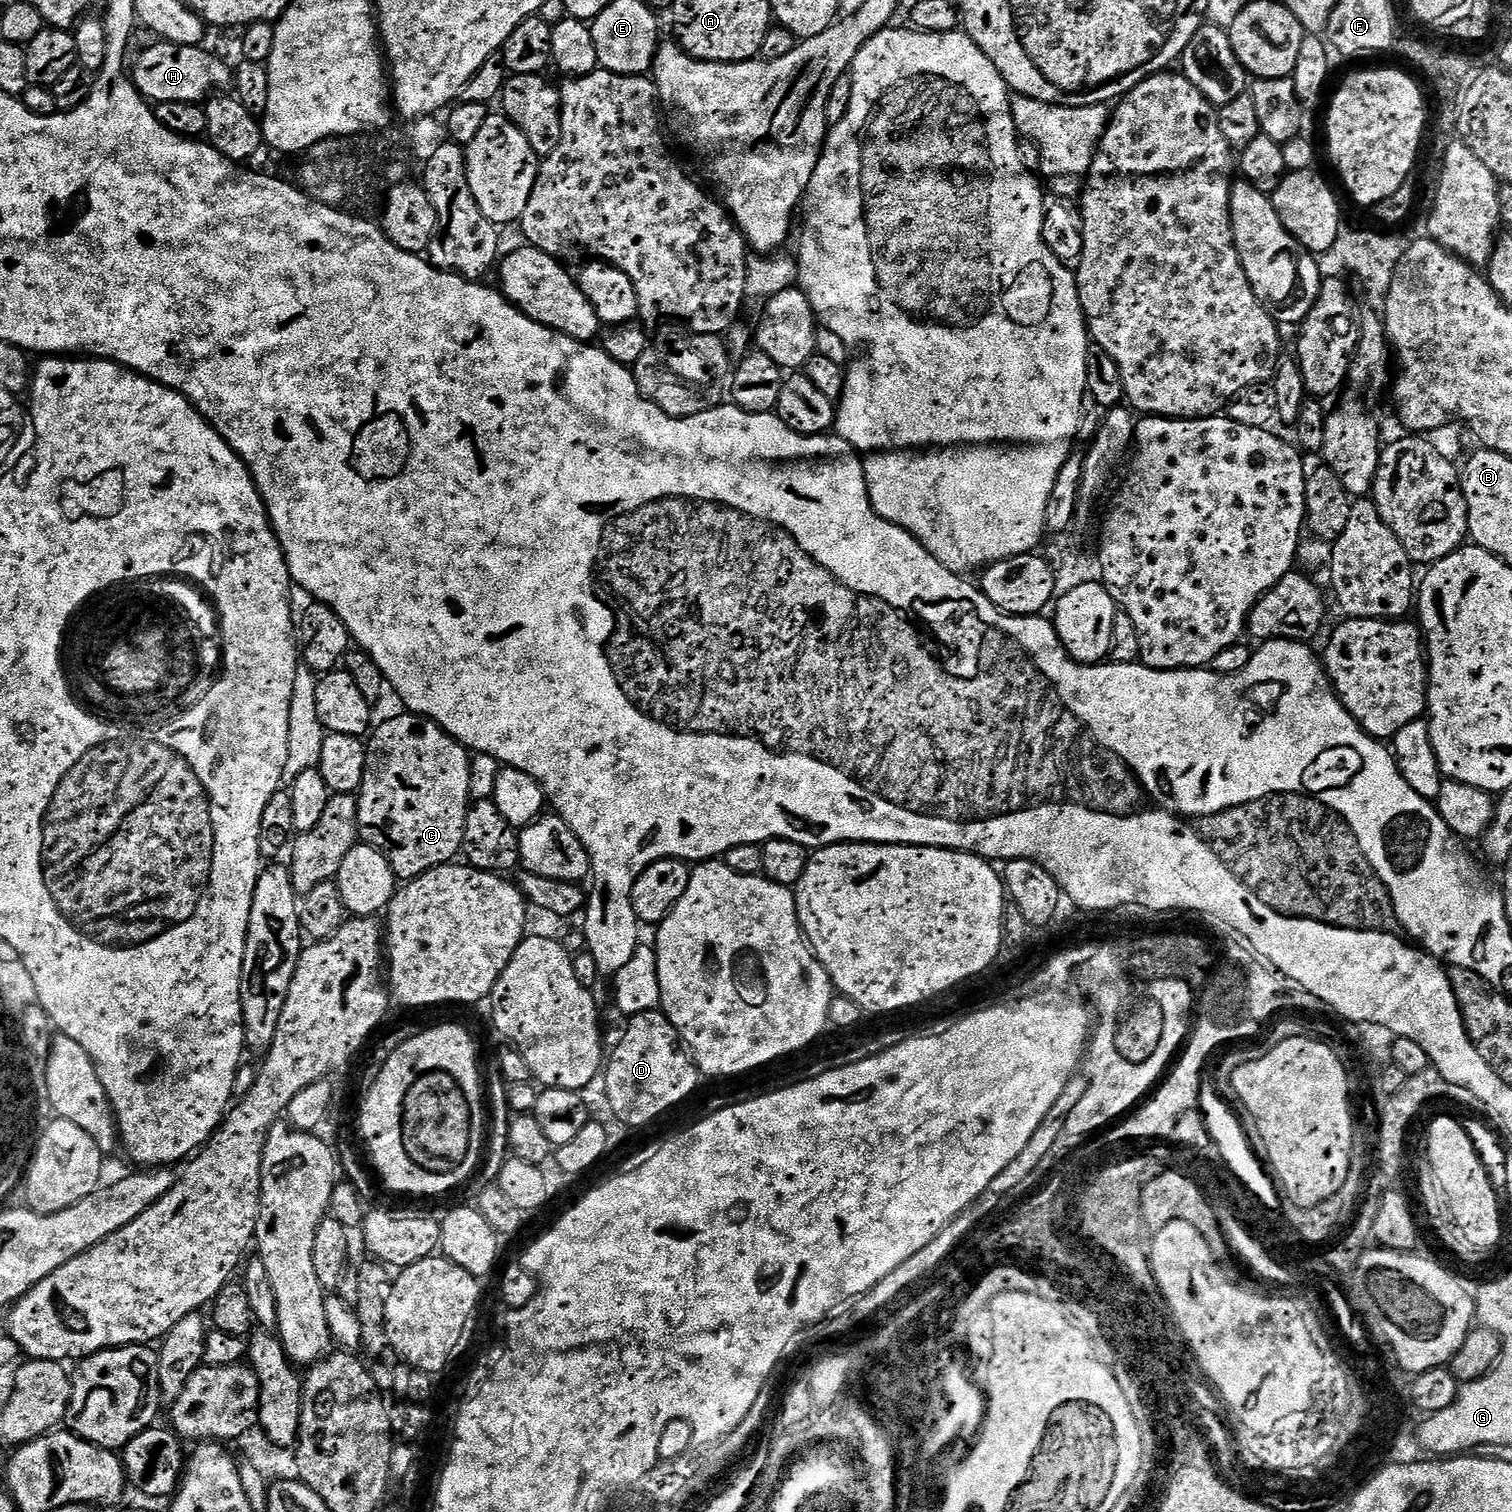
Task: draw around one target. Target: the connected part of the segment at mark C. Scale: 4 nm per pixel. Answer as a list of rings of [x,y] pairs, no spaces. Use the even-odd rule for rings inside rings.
[[[403,715],[392,716],[385,724],[377,723],[367,737],[366,770],[356,802],[356,826],[359,839],[377,848],[390,862],[394,875],[407,882],[461,855],[472,795],[472,762],[468,749],[433,720]]]

